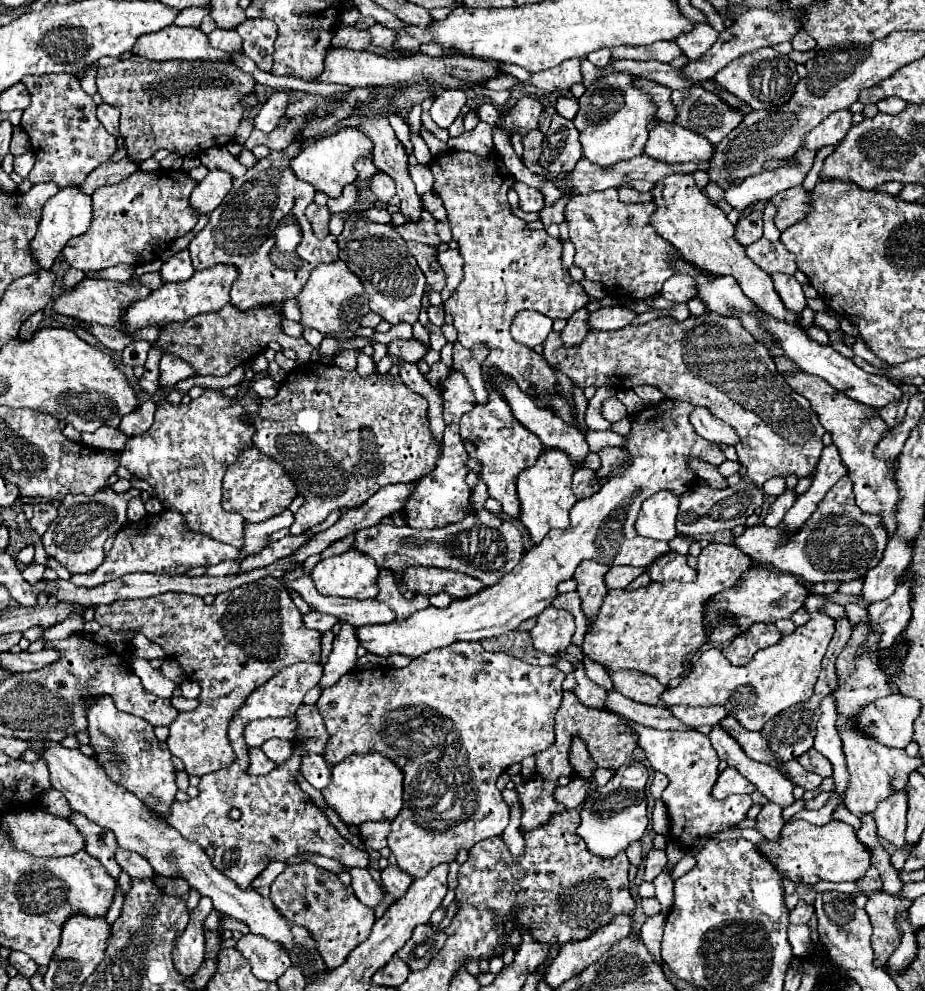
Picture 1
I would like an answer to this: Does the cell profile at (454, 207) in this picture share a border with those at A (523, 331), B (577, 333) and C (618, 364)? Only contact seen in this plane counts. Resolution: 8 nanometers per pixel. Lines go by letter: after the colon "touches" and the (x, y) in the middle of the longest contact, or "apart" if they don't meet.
A: touches (514, 317)
B: touches (576, 310)
C: touches (549, 364)

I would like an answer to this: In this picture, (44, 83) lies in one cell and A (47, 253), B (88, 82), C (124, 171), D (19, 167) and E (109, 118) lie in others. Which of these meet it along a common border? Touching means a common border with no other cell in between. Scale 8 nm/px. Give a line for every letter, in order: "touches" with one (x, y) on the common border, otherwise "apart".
A: touches (70, 184)
B: touches (83, 88)
C: touches (92, 171)
D: touches (34, 162)
E: touches (103, 124)

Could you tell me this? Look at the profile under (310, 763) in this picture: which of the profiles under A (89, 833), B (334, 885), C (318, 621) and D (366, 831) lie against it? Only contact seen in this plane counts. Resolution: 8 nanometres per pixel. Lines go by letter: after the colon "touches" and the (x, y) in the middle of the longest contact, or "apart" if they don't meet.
A: apart
B: apart
C: apart
D: apart

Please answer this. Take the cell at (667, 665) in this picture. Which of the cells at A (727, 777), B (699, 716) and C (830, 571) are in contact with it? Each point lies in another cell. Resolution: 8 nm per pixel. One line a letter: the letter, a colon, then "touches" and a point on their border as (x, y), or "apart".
A: apart
B: apart
C: touches (744, 553)

